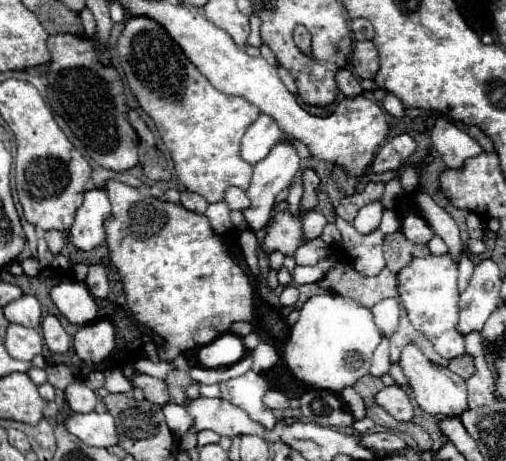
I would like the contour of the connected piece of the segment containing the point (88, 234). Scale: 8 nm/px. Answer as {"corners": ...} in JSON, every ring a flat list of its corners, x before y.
{"corners":[[92,188,84,192,84,202,76,210,74,224,68,232,70,242,80,250,94,250,106,238,104,220,110,218,110,202,104,190]]}

